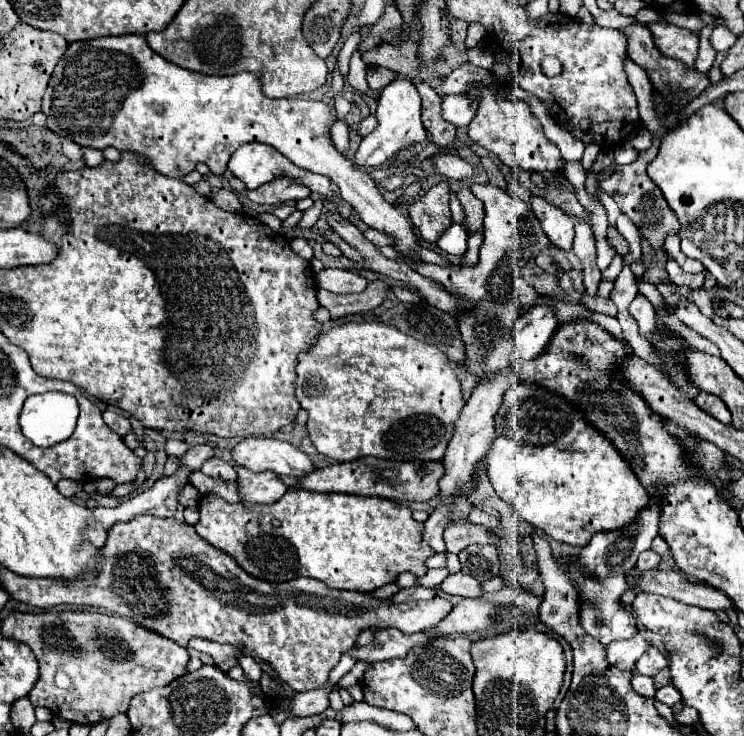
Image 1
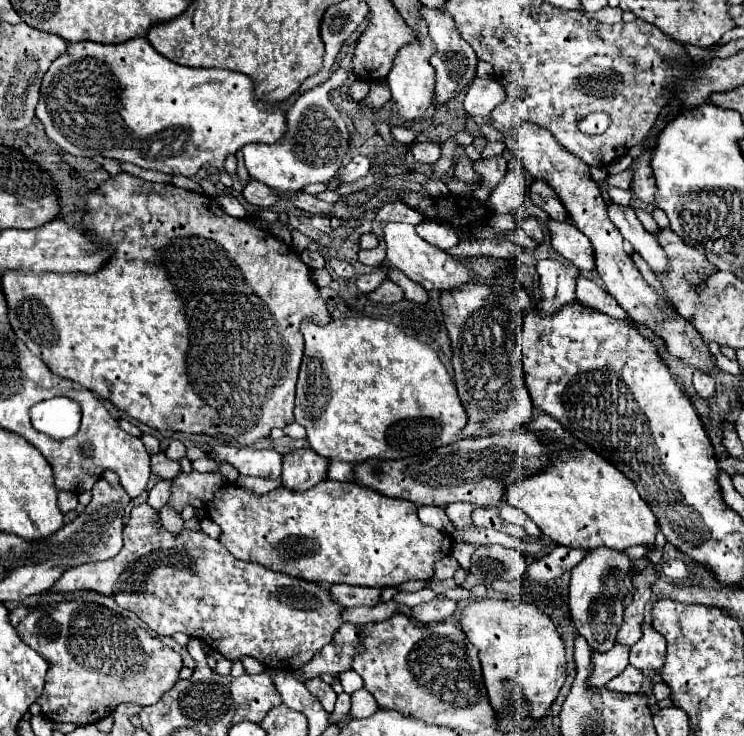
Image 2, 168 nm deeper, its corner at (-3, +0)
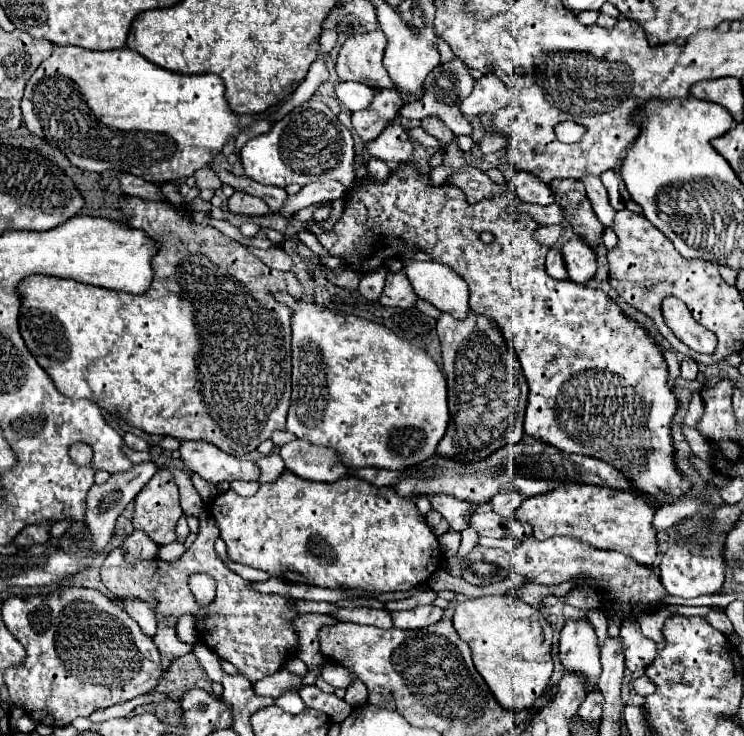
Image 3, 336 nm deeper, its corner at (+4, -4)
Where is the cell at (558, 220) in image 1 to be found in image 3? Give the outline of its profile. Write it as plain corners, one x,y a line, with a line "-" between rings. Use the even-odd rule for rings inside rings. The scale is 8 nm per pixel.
569,239
561,247
561,255
565,259
565,267
567,267
567,273
569,273
571,281
583,285
587,279
591,279
595,275
597,255
581,239

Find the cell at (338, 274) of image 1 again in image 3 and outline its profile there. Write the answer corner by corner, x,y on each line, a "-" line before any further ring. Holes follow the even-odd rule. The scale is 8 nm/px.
379,267
377,271
369,271
365,275
361,275
361,281
359,281
359,293
367,299
367,301
377,301
379,295
383,293
383,285
385,285
385,275
387,275
387,269
385,267

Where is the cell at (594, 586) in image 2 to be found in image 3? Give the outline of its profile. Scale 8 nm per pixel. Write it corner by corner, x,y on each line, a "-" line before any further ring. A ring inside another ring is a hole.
567,619
561,629
561,663
565,671
583,675
587,679
589,691
597,687
597,679
601,673
599,661
599,647
597,647
597,633
589,619

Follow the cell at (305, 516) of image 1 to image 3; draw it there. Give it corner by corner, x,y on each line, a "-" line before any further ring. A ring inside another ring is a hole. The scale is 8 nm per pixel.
285,471
277,481
263,483
253,497
241,497
231,489
219,493
209,505
209,513
217,521
231,561
267,571
291,583
371,593
407,591
425,583
445,563
437,535
429,529
425,517
417,513
411,499
399,497
391,487
375,487
357,477
343,477
333,483
309,483

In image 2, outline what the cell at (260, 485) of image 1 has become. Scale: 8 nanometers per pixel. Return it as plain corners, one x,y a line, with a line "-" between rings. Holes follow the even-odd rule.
292,449
284,455
282,485
290,491
306,491
326,479
330,461
312,449

